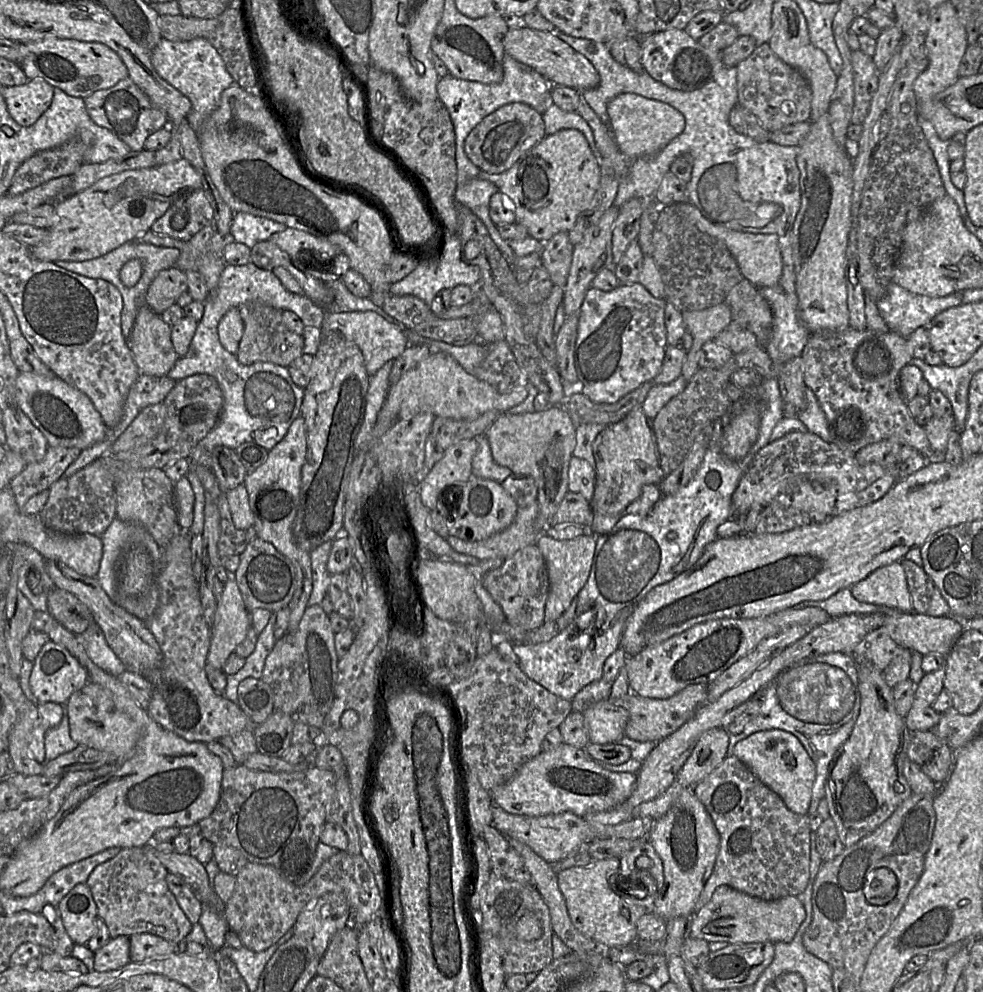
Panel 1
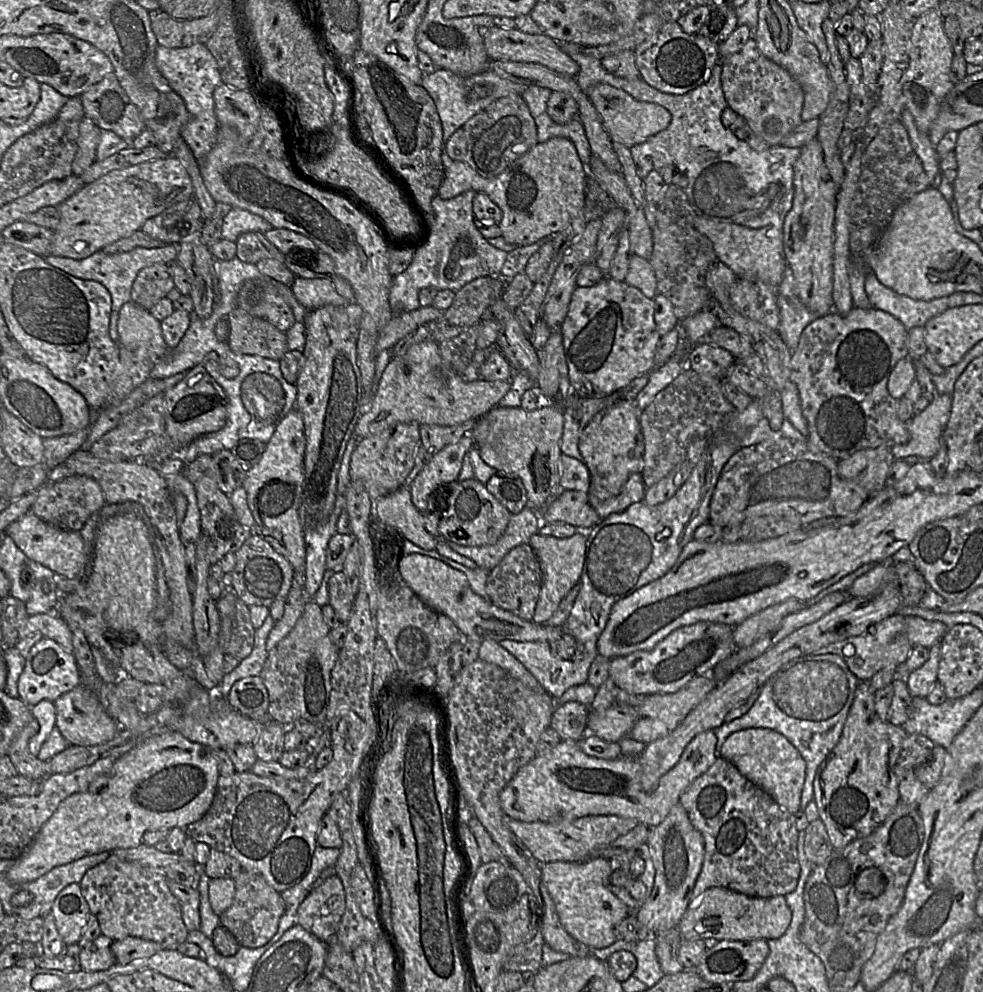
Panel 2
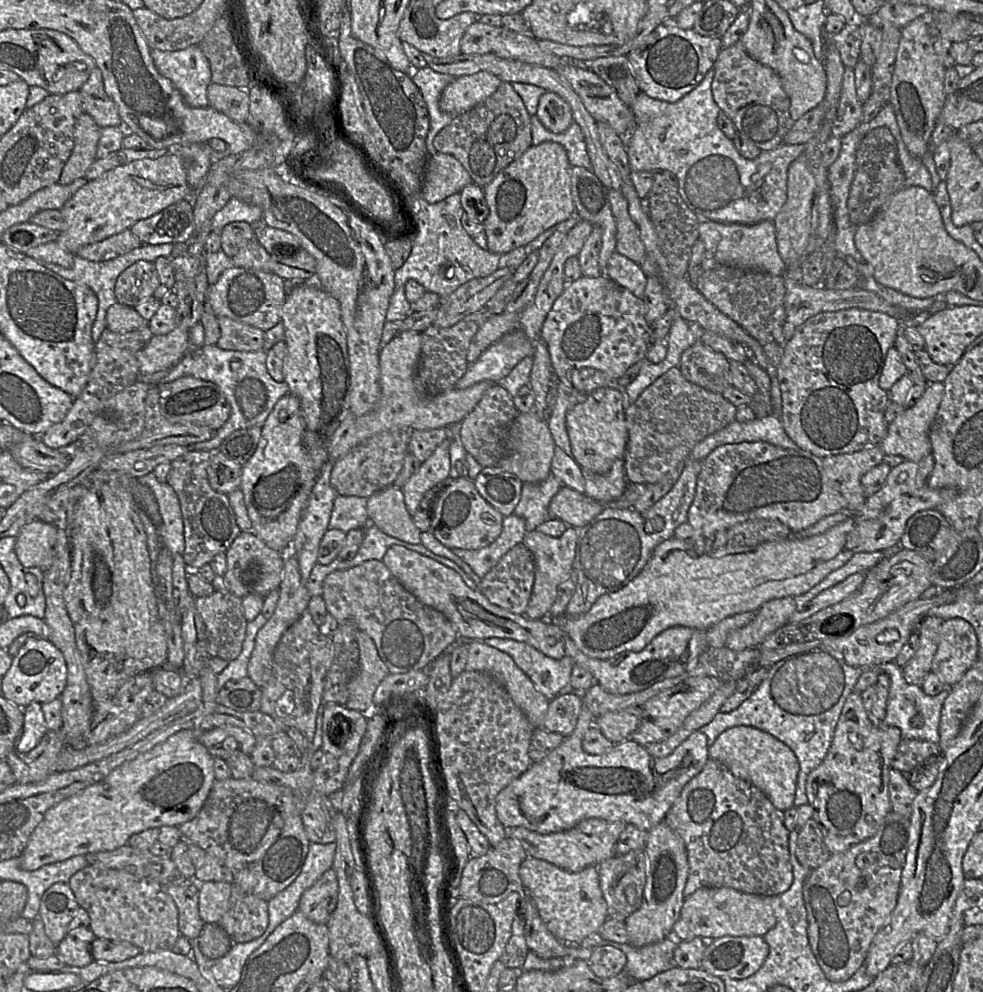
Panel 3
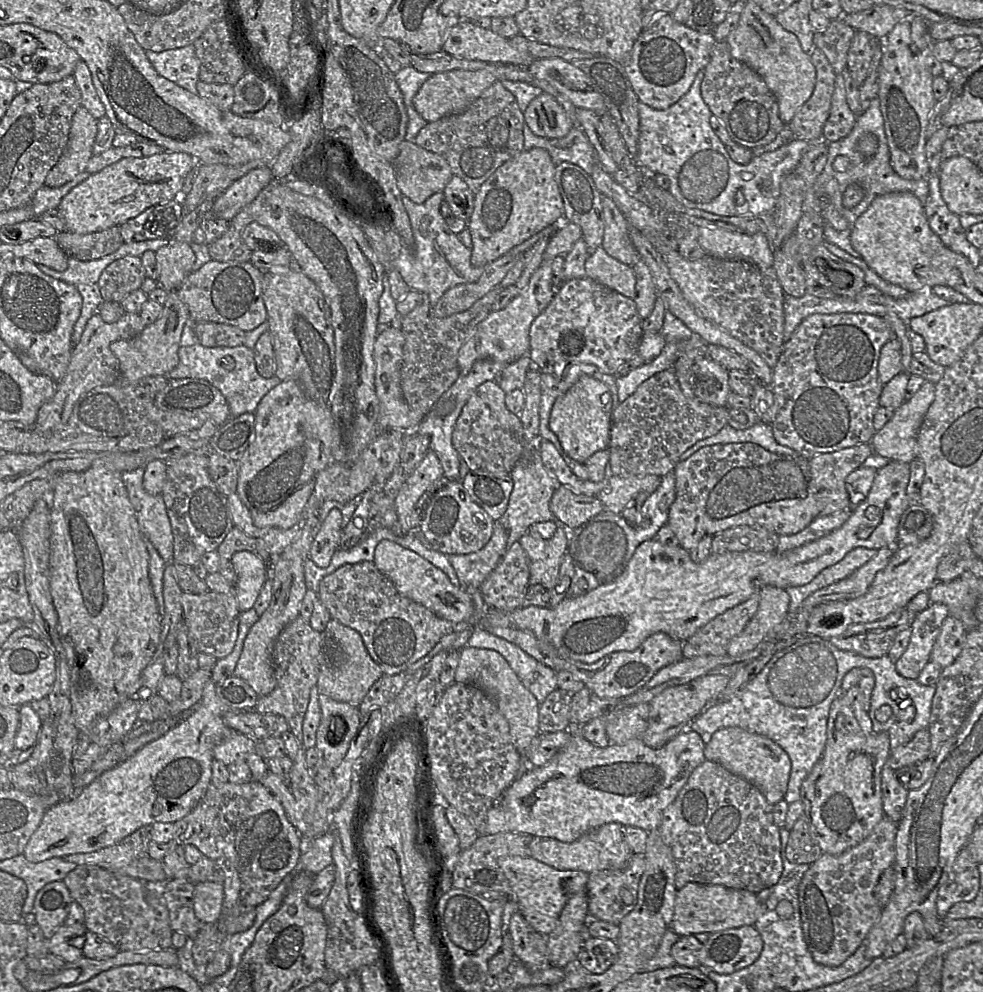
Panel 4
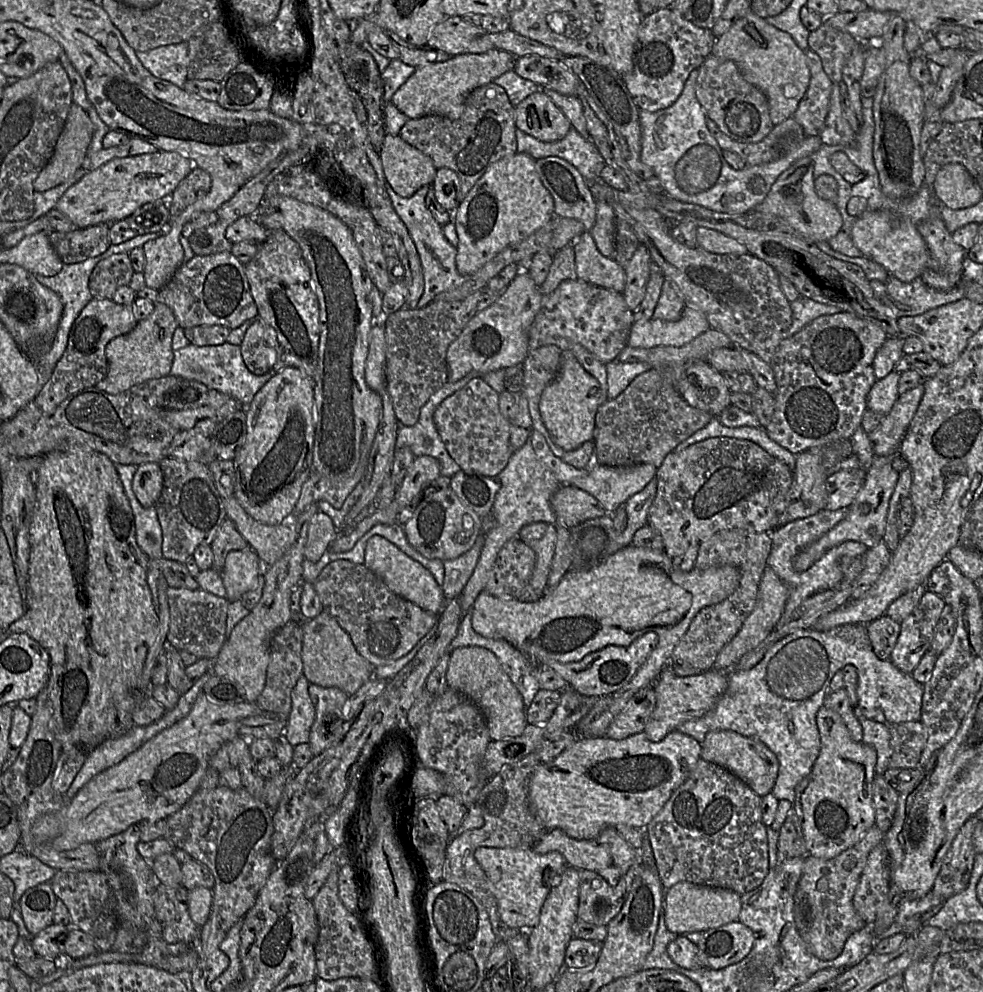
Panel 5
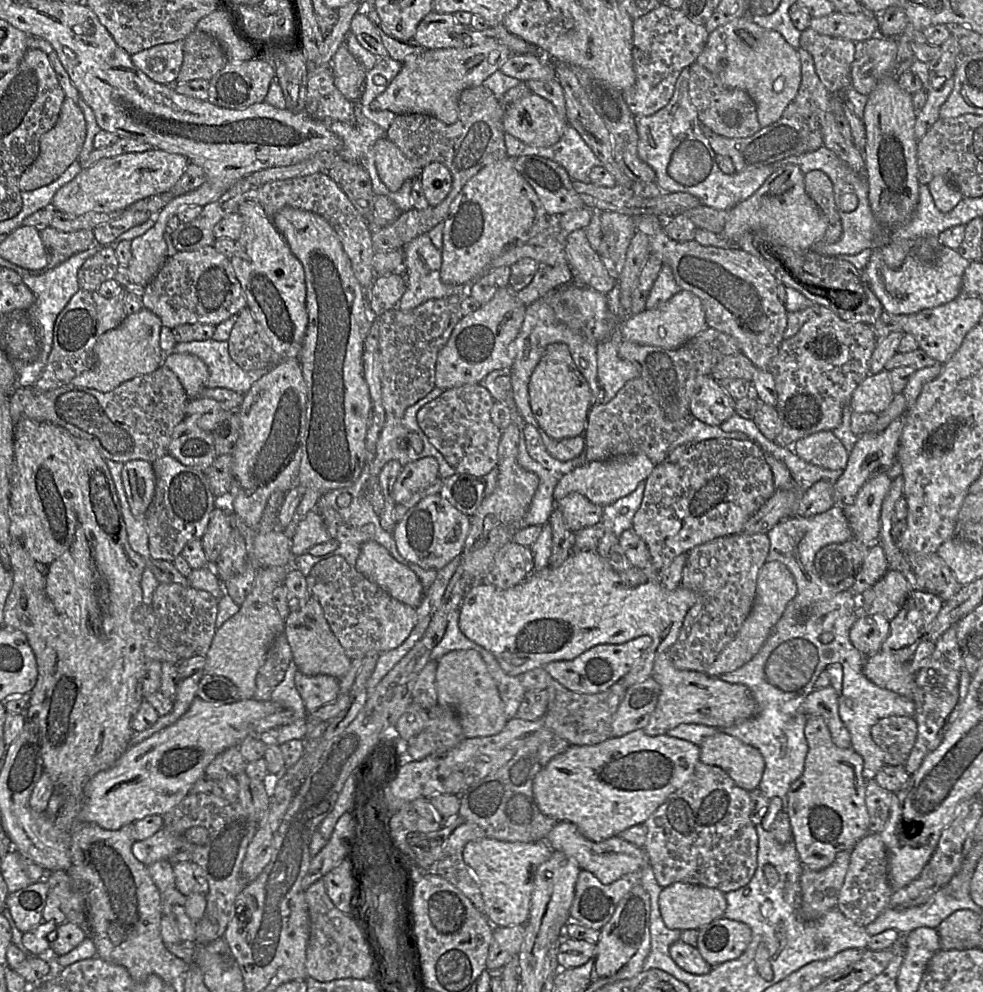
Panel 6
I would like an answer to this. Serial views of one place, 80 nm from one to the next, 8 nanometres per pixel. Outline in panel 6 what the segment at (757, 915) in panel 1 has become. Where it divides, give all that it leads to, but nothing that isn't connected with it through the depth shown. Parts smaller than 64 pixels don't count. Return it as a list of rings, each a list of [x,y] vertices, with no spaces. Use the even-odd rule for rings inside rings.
[[[677,882],[662,888],[658,905],[665,926],[672,930],[698,930],[722,918],[727,908],[725,893],[690,883]]]

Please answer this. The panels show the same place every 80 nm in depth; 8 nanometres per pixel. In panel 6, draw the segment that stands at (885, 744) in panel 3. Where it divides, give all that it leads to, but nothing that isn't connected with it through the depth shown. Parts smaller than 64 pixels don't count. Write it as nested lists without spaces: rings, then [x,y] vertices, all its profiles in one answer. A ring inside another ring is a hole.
[[[808,717],[804,733],[808,744],[804,771],[788,791],[786,812],[792,828],[793,843],[803,867],[818,871],[831,865],[838,853],[852,850],[869,834],[870,817],[865,802],[868,782],[863,776],[863,758],[852,747],[837,747],[822,717]]]

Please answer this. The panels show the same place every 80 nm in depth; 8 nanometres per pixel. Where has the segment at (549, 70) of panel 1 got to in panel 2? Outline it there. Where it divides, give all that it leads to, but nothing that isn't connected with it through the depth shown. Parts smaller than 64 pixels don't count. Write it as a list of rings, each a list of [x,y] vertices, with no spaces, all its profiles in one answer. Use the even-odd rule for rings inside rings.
[[[494,25],[486,29],[483,39],[490,60],[538,63],[573,78],[579,73],[579,65],[562,50],[559,42],[544,33],[530,34],[517,28],[504,28]]]

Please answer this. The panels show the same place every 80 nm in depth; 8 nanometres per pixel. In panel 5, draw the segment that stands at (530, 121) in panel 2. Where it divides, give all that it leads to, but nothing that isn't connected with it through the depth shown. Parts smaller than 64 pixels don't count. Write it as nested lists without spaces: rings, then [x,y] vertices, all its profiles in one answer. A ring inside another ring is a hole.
[[[491,82],[470,92],[458,119],[440,115],[409,119],[398,135],[429,156],[437,169],[445,167],[454,171],[460,179],[464,197],[495,162],[517,153],[516,131],[515,106],[505,89]]]

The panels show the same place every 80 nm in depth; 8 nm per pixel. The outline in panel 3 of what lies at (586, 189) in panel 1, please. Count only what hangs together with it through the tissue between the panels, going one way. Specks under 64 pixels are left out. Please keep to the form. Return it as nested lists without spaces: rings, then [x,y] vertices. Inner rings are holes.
[[[552,141],[531,146],[483,187],[489,215],[483,222],[486,249],[505,254],[526,245],[541,233],[575,215],[571,197],[572,165],[565,148]],[[435,152],[426,161],[420,195],[425,201],[436,203],[460,193],[471,183],[471,176],[454,156]]]

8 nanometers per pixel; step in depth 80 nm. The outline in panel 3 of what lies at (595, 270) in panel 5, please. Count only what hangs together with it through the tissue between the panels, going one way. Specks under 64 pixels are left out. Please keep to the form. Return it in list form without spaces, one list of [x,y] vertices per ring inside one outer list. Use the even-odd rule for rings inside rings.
[[[614,252],[607,260],[603,274],[627,288],[638,298],[643,298],[647,275],[640,264]]]

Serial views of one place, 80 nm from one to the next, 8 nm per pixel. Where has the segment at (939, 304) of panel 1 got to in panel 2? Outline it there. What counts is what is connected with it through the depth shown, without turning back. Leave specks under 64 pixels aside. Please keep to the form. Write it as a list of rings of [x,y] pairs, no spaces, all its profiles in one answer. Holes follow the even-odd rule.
[[[871,271],[865,276],[864,288],[872,307],[897,318],[907,331],[924,327],[928,320],[950,308],[947,296],[933,300],[912,299],[882,284]]]

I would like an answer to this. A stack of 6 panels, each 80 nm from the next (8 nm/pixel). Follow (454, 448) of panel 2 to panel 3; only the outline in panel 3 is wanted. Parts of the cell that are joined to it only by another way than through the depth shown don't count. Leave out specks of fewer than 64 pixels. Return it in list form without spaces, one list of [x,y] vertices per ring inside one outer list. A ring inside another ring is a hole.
[[[450,439],[439,444],[432,455],[422,463],[419,470],[401,488],[406,509],[411,516],[420,509],[424,495],[437,483],[450,476],[449,446]]]

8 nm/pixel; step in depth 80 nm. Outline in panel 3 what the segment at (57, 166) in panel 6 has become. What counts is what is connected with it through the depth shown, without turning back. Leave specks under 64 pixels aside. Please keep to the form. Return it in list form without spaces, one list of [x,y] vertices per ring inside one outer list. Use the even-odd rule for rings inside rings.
[[[83,112],[79,116],[74,126],[74,147],[62,169],[58,184],[67,185],[85,177],[87,169],[97,159],[100,132],[101,128],[89,114]]]

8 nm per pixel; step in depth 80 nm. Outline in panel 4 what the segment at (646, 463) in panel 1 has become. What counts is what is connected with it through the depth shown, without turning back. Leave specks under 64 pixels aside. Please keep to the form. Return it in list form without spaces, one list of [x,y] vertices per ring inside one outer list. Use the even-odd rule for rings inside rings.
[[[583,375],[555,400],[549,417],[549,428],[569,457],[584,462],[594,453],[607,449],[615,406],[613,394],[606,384],[592,376]]]

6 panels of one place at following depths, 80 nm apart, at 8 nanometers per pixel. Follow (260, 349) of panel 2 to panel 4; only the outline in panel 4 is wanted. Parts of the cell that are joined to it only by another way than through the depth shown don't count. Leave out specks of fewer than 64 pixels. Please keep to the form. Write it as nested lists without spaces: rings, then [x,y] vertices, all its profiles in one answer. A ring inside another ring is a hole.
[[[217,323],[193,324],[198,343],[206,347],[236,347],[243,346],[246,331],[235,326]]]

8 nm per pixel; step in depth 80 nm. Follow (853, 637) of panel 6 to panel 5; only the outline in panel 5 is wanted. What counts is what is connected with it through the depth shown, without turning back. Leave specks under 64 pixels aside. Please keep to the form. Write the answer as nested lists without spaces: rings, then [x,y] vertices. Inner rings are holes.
[[[887,615],[880,616],[865,625],[872,651],[882,660],[890,660],[901,625]]]

